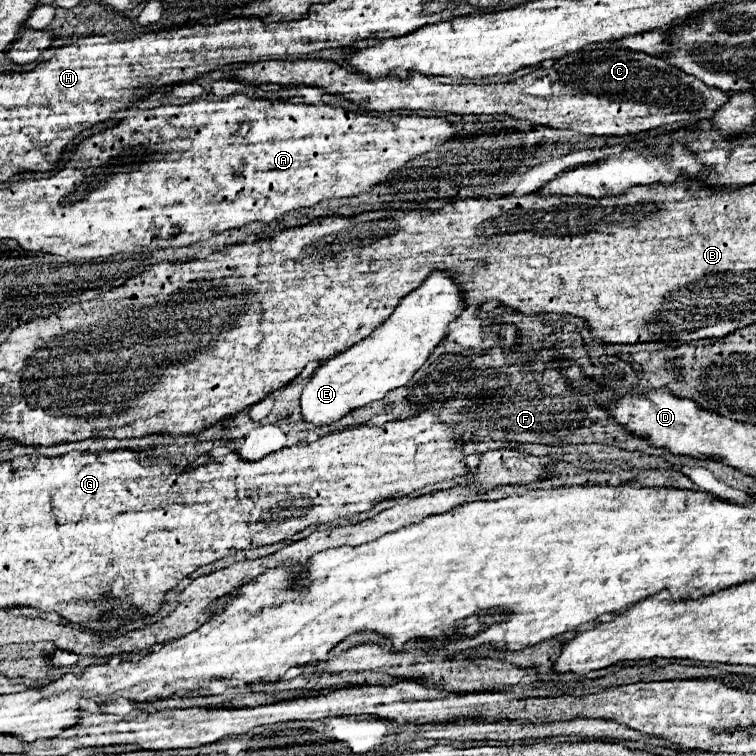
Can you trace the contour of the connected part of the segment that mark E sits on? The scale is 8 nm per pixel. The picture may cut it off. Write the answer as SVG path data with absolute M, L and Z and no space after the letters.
M432 272L368 338L320 364L300 396L302 418L314 426L328 426L356 408L382 400L390 390L406 386L428 360L430 352L444 340L448 324L456 320L462 310L464 300L456 282L448 278L448 272Z

